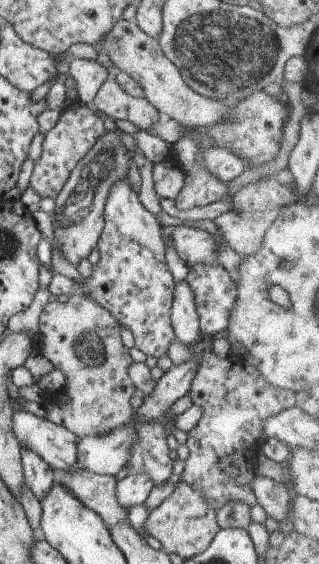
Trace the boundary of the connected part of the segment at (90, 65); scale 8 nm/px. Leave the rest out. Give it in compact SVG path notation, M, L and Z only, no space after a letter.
M70 58L69 80L75 84L74 90L81 104L91 107L98 86L107 79L107 71L94 60Z

